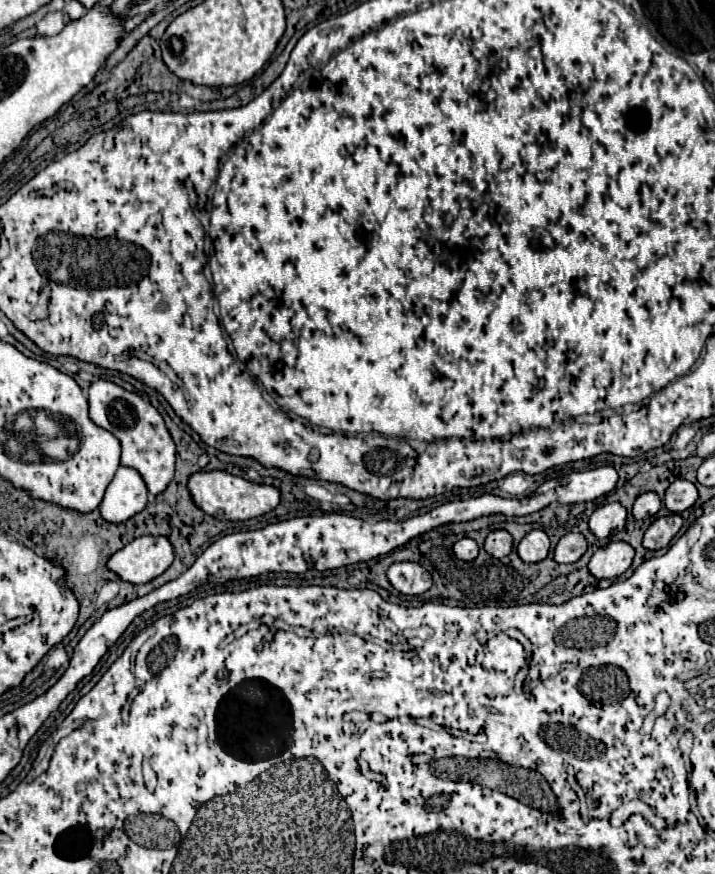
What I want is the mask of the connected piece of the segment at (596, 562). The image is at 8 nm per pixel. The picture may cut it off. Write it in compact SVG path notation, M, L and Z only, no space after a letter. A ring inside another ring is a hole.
M609 542L599 548L589 560L589 572L595 578L617 578L621 576L633 562L635 550L627 542Z

